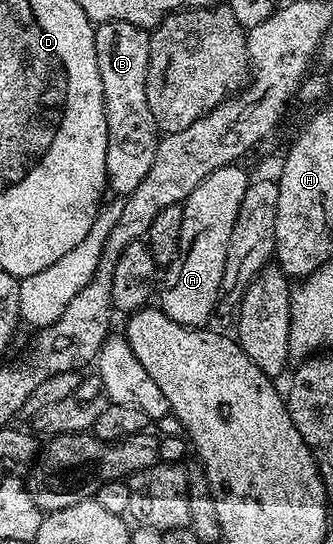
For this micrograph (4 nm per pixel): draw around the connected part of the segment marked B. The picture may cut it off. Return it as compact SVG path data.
M103 21L95 28L94 42L100 83L104 83L104 107L108 119L106 183L111 194L128 195L136 191L144 175L148 175L148 167L152 167L160 140L152 111L148 111L146 94L150 33L132 23Z

